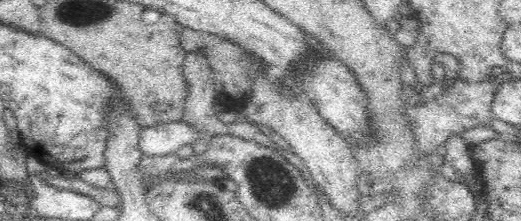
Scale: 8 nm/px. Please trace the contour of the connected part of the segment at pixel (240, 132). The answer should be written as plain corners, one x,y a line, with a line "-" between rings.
189,51
186,53
186,58
183,64
183,75
185,82
187,82
187,95
185,97
184,114
183,119
185,123
189,123
191,127
208,131
212,135
234,135
235,137
245,139
247,141
254,141
261,143
270,148
276,148
272,141
267,138
255,125
246,120
241,120
237,124
223,124
215,110
213,109
214,101
218,95
217,88
214,84
213,71
207,64
207,58
201,54
201,51

